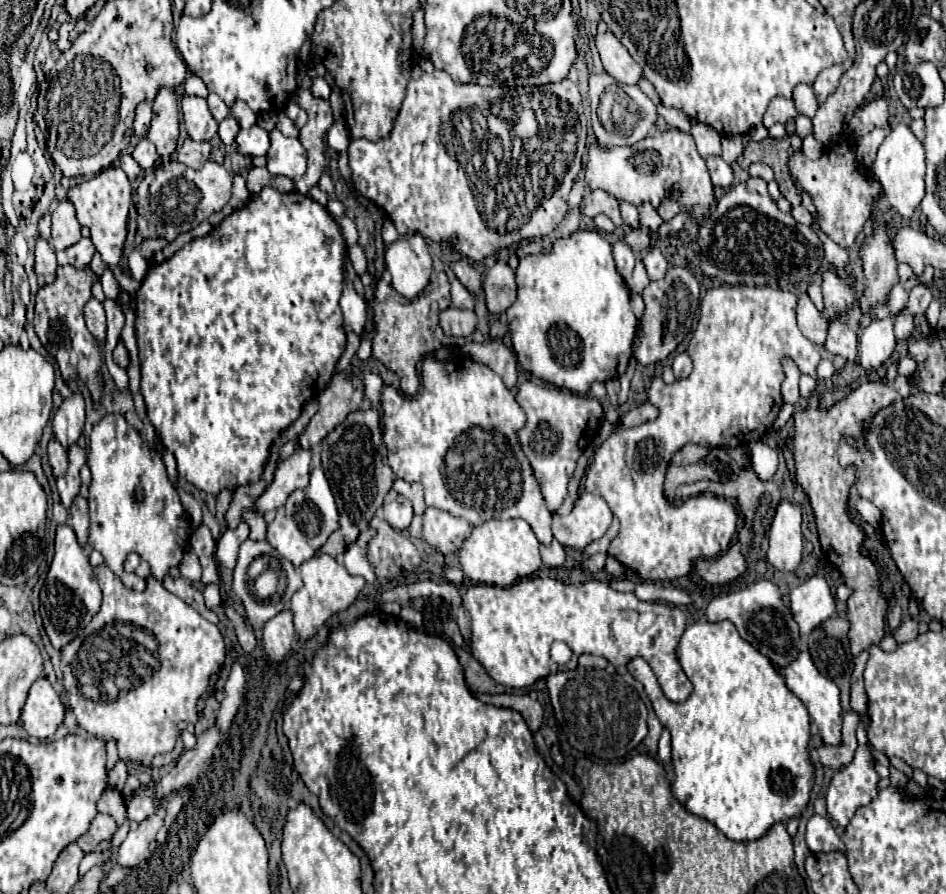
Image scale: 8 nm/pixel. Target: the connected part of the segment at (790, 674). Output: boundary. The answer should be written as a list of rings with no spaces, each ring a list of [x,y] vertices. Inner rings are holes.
[[[802,652],[788,668],[786,668],[786,686],[792,694],[796,694],[802,704],[806,706],[812,722],[818,726],[818,736],[826,746],[840,746],[842,744],[842,706],[840,706],[840,690],[838,686],[824,678],[816,666],[812,664],[812,658],[808,652]]]

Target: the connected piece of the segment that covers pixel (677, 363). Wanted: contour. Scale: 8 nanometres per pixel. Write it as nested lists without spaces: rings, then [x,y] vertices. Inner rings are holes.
[[[682,352],[682,354],[678,354],[674,358],[672,372],[674,372],[676,378],[688,378],[688,374],[692,372],[692,360],[690,360],[690,356],[686,352]]]

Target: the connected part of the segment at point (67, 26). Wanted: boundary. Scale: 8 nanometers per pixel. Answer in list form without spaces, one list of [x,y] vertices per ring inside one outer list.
[[[74,20],[62,22],[62,24],[60,24],[60,36],[58,36],[56,46],[58,46],[60,50],[66,50],[66,48],[70,48],[70,44],[72,44],[72,40],[74,40],[76,36],[78,36],[76,22],[74,22]]]

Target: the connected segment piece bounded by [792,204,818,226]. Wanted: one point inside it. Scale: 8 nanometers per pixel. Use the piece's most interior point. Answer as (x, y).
(800, 213)

